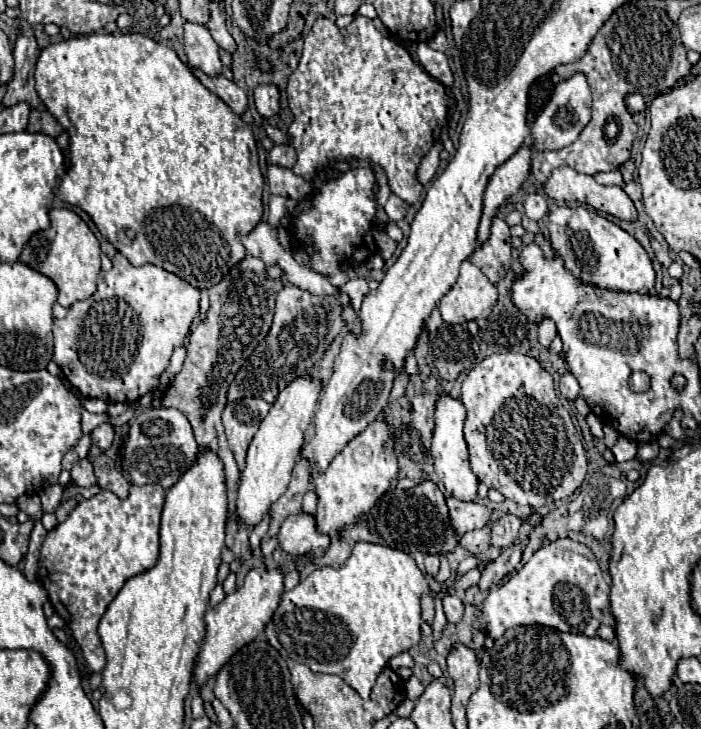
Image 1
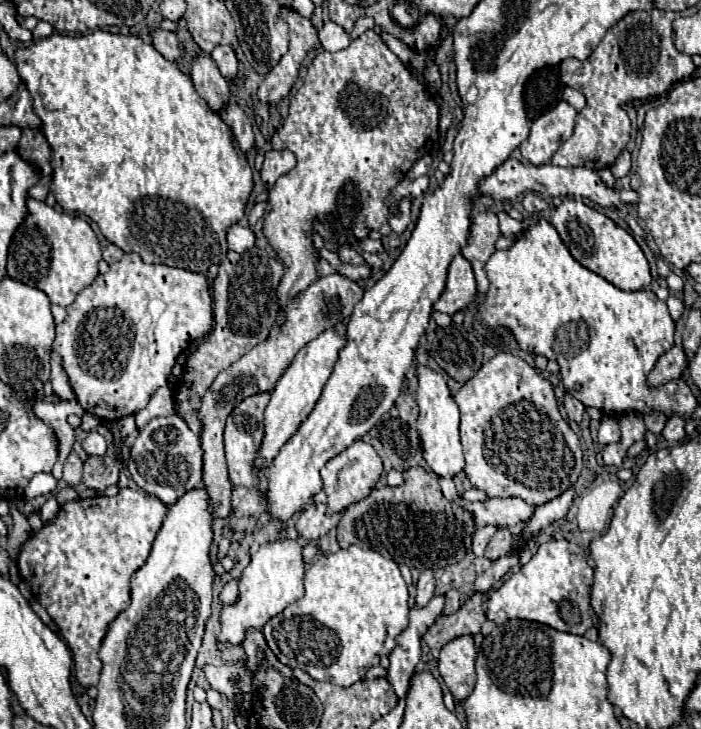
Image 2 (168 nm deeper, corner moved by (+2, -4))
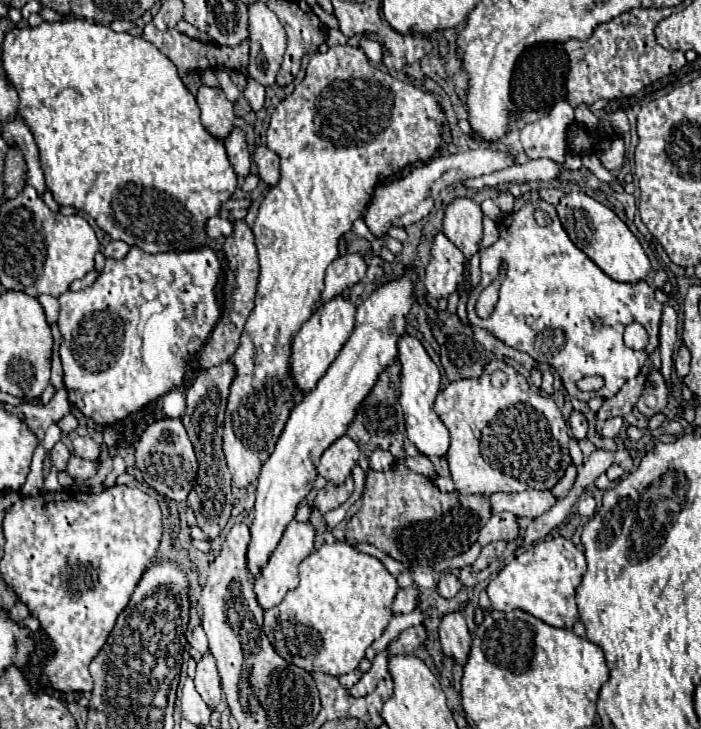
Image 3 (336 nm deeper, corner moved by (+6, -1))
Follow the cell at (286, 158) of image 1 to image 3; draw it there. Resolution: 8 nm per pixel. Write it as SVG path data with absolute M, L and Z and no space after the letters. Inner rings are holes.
M265 145L257 147L255 153L253 153L253 159L259 167L259 177L271 187L271 185L277 185L279 183L279 177L281 177L281 169L279 169L279 155L271 149L267 149Z

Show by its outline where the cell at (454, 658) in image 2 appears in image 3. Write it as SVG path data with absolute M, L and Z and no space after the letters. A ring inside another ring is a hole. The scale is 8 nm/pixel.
M449 613L439 625L439 639L445 657L451 657L457 665L465 665L471 651L471 633L461 613Z

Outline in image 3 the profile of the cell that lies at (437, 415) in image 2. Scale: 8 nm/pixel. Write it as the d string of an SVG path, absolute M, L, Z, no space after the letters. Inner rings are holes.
M403 335L399 339L399 363L401 363L401 407L405 413L405 427L407 427L407 437L409 441L419 449L419 453L427 457L443 457L447 455L449 449L449 429L439 421L439 415L435 413L435 397L441 387L441 371L433 363L433 359L427 355L419 339L411 335Z

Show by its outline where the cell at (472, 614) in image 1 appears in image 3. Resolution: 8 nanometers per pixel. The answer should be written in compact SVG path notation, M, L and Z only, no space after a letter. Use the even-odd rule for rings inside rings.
M423 625L419 627L409 627L407 631L403 631L391 645L389 645L389 651L391 655L399 655L399 653L405 653L409 655L411 651L415 651L419 645L423 645L427 641L427 629Z

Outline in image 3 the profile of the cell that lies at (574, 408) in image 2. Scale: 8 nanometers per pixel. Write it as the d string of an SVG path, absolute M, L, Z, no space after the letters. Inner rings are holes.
M571 411L569 425L571 425L571 433L573 433L575 439L585 439L585 435L587 435L587 419L585 419L583 413Z

